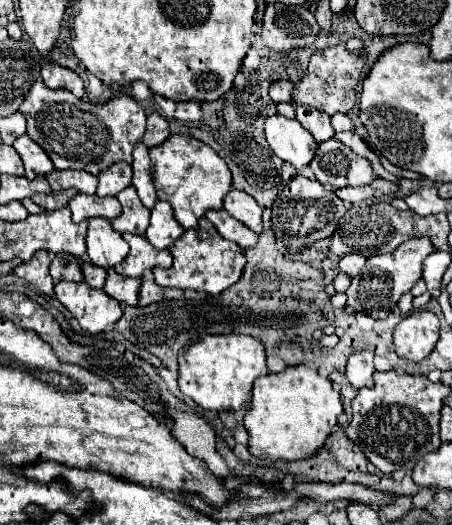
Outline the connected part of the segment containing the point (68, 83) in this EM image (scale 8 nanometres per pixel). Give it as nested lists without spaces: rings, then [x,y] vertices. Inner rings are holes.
[[[43,64],[41,68],[41,78],[45,82],[47,88],[53,88],[53,90],[59,90],[59,88],[65,88],[69,90],[71,94],[75,94],[77,98],[83,98],[85,96],[85,86],[83,86],[83,80],[69,68],[63,68],[59,64]]]

